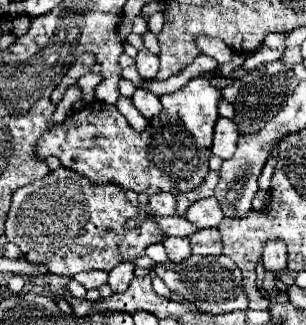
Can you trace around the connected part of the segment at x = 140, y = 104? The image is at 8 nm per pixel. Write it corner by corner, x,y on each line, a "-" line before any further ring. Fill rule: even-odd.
136,88
134,96
132,96
134,106
150,120
152,116
156,116
156,112
160,112
160,100
158,96
154,96
152,92
148,92
146,88

